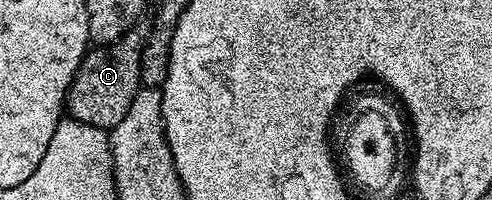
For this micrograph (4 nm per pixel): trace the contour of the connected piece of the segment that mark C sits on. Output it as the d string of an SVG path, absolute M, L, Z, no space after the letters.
M140 21L115 43L88 50L67 90L65 111L70 118L104 129L121 125L121 117L129 113L129 105L133 105L133 97L141 86L141 53L147 44L148 30L148 24Z

